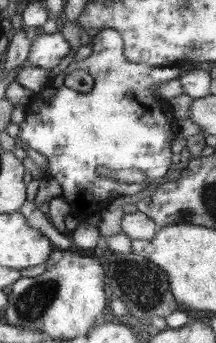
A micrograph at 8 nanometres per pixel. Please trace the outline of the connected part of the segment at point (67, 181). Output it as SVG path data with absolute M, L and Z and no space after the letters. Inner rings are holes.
M114 29L96 30L91 34L93 53L83 61L72 62L57 78L50 81L39 93L33 94L25 106L27 117L19 125L18 144L29 147L44 155L48 161L46 177L55 180L61 186L61 196L70 204L70 214L81 220L90 215L100 214L112 199L119 196L132 196L139 193L142 185L128 185L114 180L112 173L117 169L137 167L147 176L147 180L161 180L167 176L171 165L171 125L179 122L175 119L167 99L161 98L158 87L183 75L178 64L165 67L149 67L129 63L125 59L124 42L121 34ZM75 70L87 71L95 85L90 93L79 93L65 87L64 79Z

